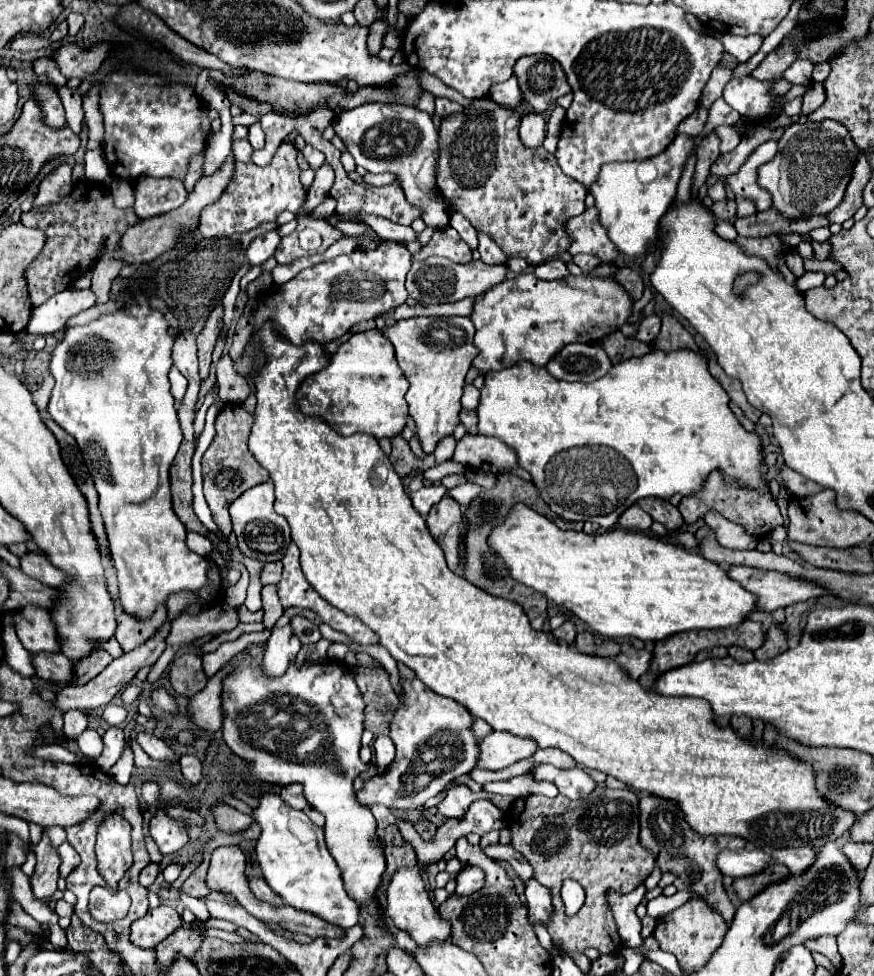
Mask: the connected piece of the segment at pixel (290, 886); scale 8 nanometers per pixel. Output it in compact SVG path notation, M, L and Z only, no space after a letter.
M265 795L261 805L255 809L253 819L261 825L257 859L263 879L279 897L285 899L287 905L299 911L309 911L339 927L359 921L359 903L347 895L341 869L325 845L321 827L315 827L303 811L291 809L279 795Z

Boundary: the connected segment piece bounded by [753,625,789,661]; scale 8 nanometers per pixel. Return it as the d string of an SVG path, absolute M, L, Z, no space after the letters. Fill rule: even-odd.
M773 625L773 627L767 631L767 635L765 635L765 643L763 643L757 651L753 651L753 655L755 655L755 659L759 659L759 661L767 661L767 659L777 657L779 653L783 653L783 651L787 651L787 649L789 649L789 647L787 647L787 635L785 635L783 627Z

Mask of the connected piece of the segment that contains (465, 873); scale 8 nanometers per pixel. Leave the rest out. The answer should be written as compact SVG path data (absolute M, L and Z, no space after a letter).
M467 865L463 867L463 871L457 875L457 887L455 887L455 895L471 895L477 889L481 889L485 883L485 873L479 867Z

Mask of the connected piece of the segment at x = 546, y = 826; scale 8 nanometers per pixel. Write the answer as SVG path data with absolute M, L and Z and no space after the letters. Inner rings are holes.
M603 785L591 793L587 799L569 801L565 795L557 795L555 799L543 797L543 795L529 795L515 799L509 813L505 815L507 827L511 831L511 845L531 863L535 871L535 879L551 889L551 903L553 903L553 915L549 919L547 931L553 941L562 951L570 953L577 951L583 953L586 948L593 947L601 955L613 955L619 953L623 943L617 933L617 925L613 919L613 913L609 905L605 903L607 889L629 893L637 889L643 879L653 871L655 857L639 845L639 801L637 795L631 789L603 789ZM565 879L575 879L585 889L585 905L579 909L577 915L567 917L563 911L561 901L561 883Z

